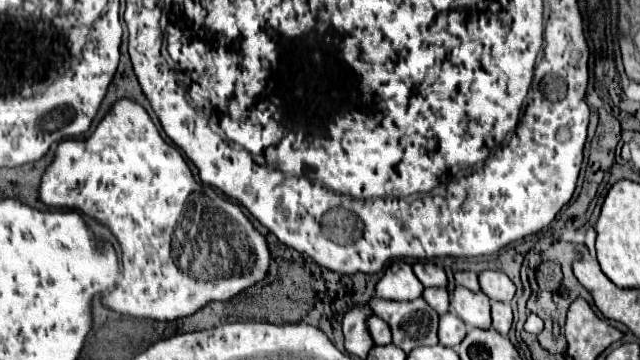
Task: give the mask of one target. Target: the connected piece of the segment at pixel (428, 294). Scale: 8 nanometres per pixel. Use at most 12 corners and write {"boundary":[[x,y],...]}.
{"boundary":[[425,289],[421,295],[439,315],[449,311],[447,289]]}

